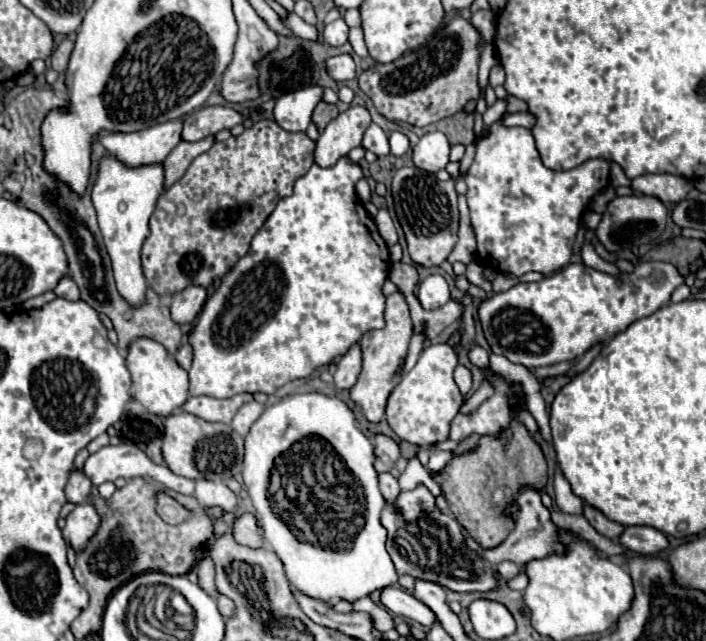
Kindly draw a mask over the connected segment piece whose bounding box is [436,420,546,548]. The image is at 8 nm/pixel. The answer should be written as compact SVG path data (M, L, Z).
M510 420L510 428L506 428L500 438L482 436L476 450L454 456L454 460L444 468L436 482L442 486L442 492L452 514L456 516L460 526L468 532L468 536L476 540L482 548L496 548L514 530L514 516L494 514L494 510L488 508L486 504L486 492L490 490L490 486L504 486L508 490L510 500L516 502L518 492L524 486L544 490L546 460L542 456L540 446L530 438L528 430L520 426L520 422Z

